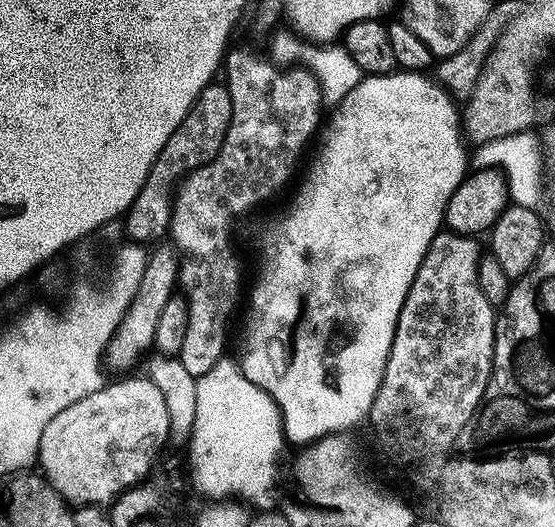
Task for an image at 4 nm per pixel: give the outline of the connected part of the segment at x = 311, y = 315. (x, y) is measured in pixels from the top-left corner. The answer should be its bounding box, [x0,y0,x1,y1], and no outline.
[240,70,470,444]

